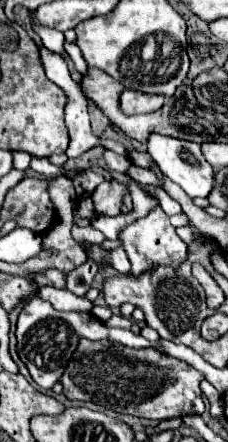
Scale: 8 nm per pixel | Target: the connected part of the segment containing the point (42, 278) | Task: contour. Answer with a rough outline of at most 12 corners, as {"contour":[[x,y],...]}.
{"contour":[[60,270],[34,274],[38,286],[64,288],[66,274]]}

